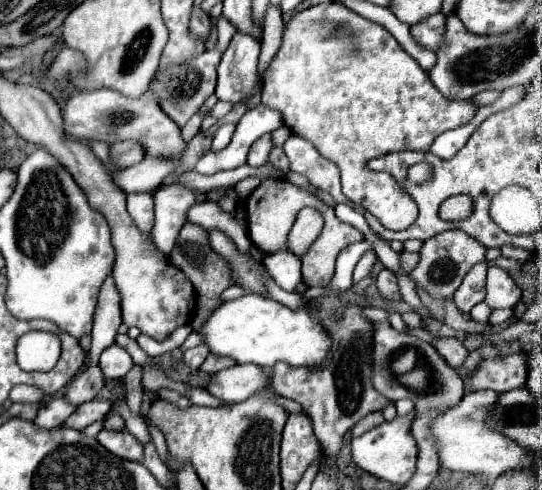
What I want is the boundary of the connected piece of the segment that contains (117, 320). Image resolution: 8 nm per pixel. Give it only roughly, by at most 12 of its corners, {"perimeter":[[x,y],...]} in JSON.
{"perimeter":[[112,276],[100,288],[94,312],[90,364],[114,344],[122,314]]}

